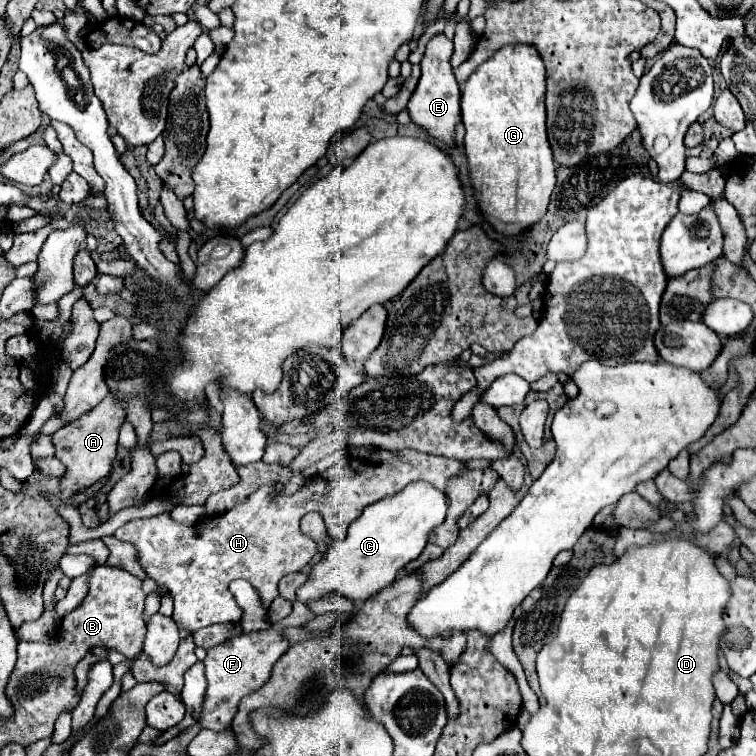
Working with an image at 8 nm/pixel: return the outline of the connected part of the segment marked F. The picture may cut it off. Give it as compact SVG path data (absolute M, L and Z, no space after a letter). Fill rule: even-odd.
M294 601L292 613L284 619L274 623L270 629L264 631L254 631L254 633L240 633L236 637L230 637L228 641L208 649L208 655L204 659L206 665L206 679L208 679L208 691L206 691L206 701L204 701L204 713L202 713L202 727L212 729L212 731L224 731L230 727L238 703L244 695L260 689L270 677L272 665L278 661L282 653L290 647L288 639L282 635L286 627L302 627L308 621L314 619L314 613L300 601ZM284 641L284 643L282 643Z

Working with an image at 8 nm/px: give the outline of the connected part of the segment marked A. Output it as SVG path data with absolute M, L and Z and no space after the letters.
M110 393L94 409L90 409L90 413L86 413L84 417L78 417L76 421L68 423L66 427L58 429L52 435L52 441L56 447L56 457L66 465L66 475L64 475L64 481L60 487L62 497L70 497L70 493L84 489L110 473L112 461L116 457L118 433L120 433L120 427L124 421L126 421L124 403L120 401L120 397L116 393Z

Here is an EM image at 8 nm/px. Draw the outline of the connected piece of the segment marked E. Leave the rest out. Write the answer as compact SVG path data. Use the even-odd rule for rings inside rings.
M444 33L434 35L428 41L426 53L420 61L422 77L418 81L416 91L412 93L412 97L408 101L408 113L410 113L412 121L416 125L424 127L432 137L442 139L444 143L454 141L454 127L460 121L460 85L454 77L450 57L452 57L452 41Z

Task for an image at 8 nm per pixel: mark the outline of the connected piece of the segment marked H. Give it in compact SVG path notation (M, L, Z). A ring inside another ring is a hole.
M402 451L400 459L378 463L378 465L354 459L354 461L328 468L322 474L316 475L314 479L310 479L308 485L304 489L300 489L296 495L278 497L278 501L268 499L272 493L270 487L260 487L244 503L232 507L224 515L202 521L196 527L178 525L170 517L170 513L160 513L156 517L134 519L134 521L124 523L114 533L114 537L120 541L130 541L138 549L138 561L144 567L144 571L150 575L150 579L154 579L156 583L160 583L174 595L174 613L172 613L174 621L178 623L178 627L194 633L202 627L210 627L216 623L238 623L240 621L242 609L238 607L236 599L228 591L228 585L232 579L246 577L254 585L254 589L262 595L262 601L268 607L272 603L272 599L278 597L278 581L286 573L298 571L306 563L310 563L310 559L314 557L314 541L300 533L300 519L306 513L310 513L310 511L322 513L329 536L331 535L334 539L344 539L350 523L360 517L360 513L366 505L376 503L388 495L394 495L398 489L404 489L408 483L420 481L420 479L424 479L432 485L438 485L438 489L444 489L446 481L462 471L464 471L462 461L414 453L414 451Z

